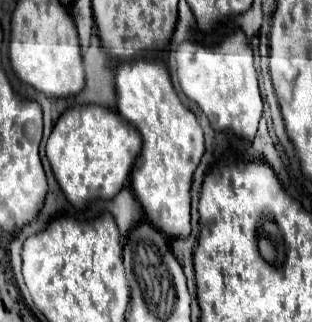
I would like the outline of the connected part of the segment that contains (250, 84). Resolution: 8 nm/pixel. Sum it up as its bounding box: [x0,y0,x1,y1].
[177,30,263,140]

